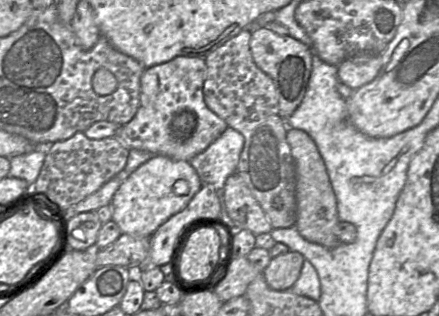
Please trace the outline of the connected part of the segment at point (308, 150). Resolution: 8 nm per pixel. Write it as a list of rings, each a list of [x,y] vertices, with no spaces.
[[[288,128],[286,139],[295,164],[295,227],[307,241],[329,249],[336,248],[342,244],[334,234],[334,227],[339,222],[337,200],[325,163],[314,140],[303,130]]]

